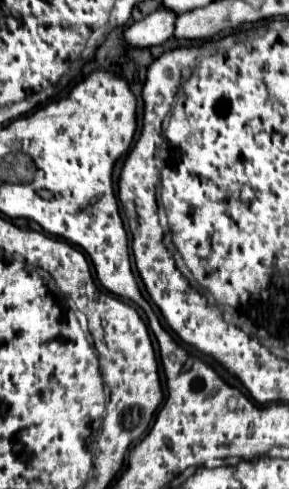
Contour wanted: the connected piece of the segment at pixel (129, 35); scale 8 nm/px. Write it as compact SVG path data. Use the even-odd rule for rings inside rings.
M160 7L142 21L130 25L124 31L124 41L132 47L160 45L174 35L174 21L176 21L176 13L166 7Z

